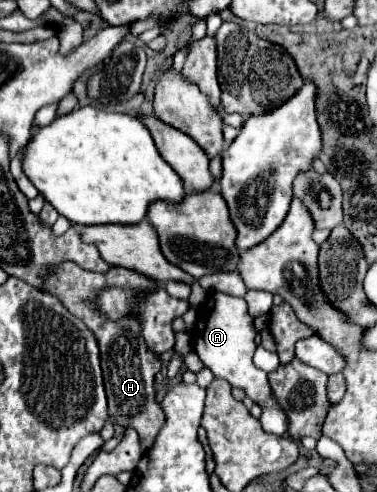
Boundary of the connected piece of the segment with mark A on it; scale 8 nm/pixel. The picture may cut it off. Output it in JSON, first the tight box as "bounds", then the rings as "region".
{"bounds":[191,293,287,435],"region":[[[211,293],[207,297],[203,309],[197,311],[197,319],[199,319],[197,321],[199,325],[195,325],[191,337],[195,343],[195,351],[197,351],[199,359],[203,361],[203,365],[209,367],[215,377],[225,379],[233,387],[241,387],[247,391],[247,395],[262,409],[259,420],[267,433],[285,435],[287,417],[281,411],[281,407],[277,405],[277,401],[273,401],[273,393],[271,393],[271,387],[267,383],[267,373],[257,369],[251,361],[255,347],[257,347],[255,345],[257,329],[253,325],[253,317],[247,311],[245,299],[231,297],[225,293]]]}

